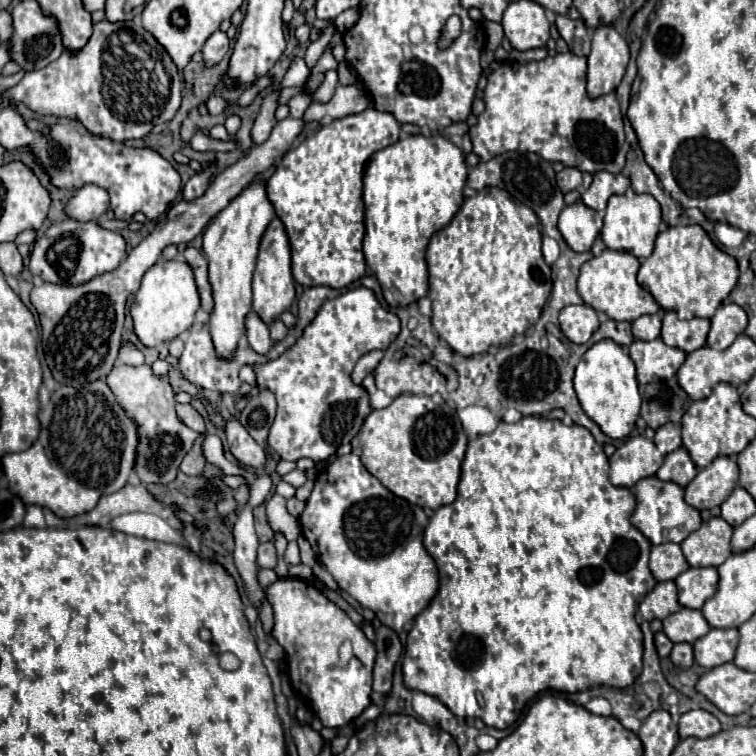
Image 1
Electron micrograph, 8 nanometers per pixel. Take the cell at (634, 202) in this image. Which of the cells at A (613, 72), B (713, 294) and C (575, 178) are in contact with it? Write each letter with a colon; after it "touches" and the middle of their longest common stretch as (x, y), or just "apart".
A: apart
B: touches (654, 244)
C: apart

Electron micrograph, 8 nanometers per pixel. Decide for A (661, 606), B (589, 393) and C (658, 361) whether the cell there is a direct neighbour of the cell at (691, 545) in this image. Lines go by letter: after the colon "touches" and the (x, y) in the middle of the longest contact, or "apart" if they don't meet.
A: apart
B: apart
C: apart

